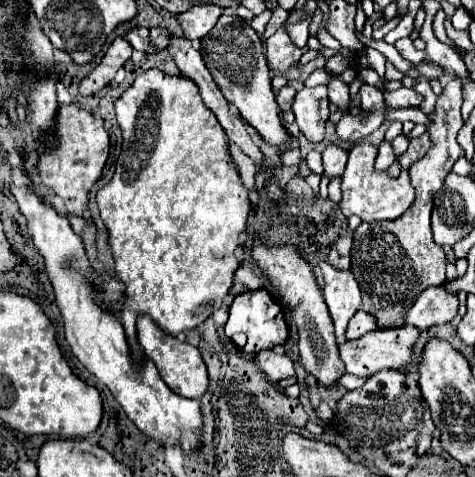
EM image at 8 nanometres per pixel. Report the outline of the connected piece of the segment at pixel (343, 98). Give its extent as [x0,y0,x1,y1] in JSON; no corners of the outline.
[325,69,350,109]

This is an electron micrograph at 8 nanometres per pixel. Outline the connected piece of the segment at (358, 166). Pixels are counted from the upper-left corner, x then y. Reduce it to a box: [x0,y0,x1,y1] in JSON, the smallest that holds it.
[340,139,414,223]

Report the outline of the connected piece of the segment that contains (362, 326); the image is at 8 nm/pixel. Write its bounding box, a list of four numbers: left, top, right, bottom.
[346,311,376,339]

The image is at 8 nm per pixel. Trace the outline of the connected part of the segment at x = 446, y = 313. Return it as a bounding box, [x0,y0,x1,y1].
[406,286,458,329]

